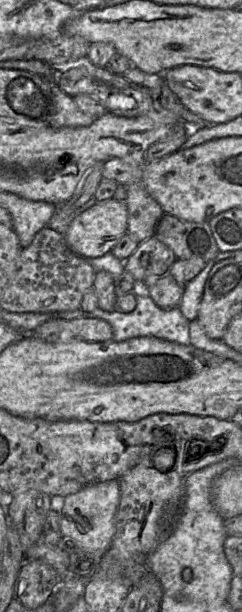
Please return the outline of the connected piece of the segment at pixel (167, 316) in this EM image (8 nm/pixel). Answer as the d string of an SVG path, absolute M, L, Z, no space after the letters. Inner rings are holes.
M135 281L132 293L136 295L136 307L130 313L122 313L117 309L112 312L103 311L97 306L91 313L85 313L80 309L71 312L62 312L56 317L71 320L75 318L88 317L106 321L112 327L113 340L117 342L126 341L137 337L155 337L170 342L190 345L189 322L181 313L178 307L170 309L159 308L147 294L147 285Z

